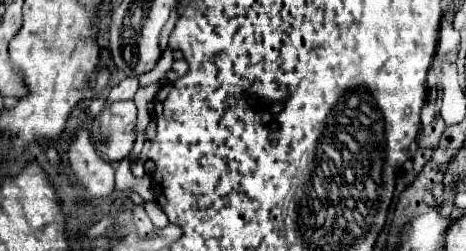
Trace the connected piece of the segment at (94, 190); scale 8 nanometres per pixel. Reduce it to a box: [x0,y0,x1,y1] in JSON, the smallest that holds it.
[68,129,116,199]

